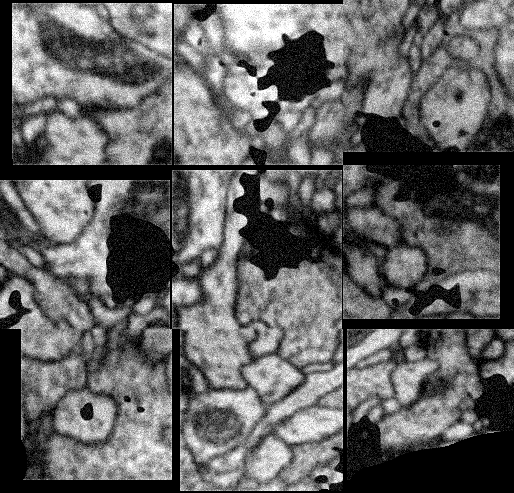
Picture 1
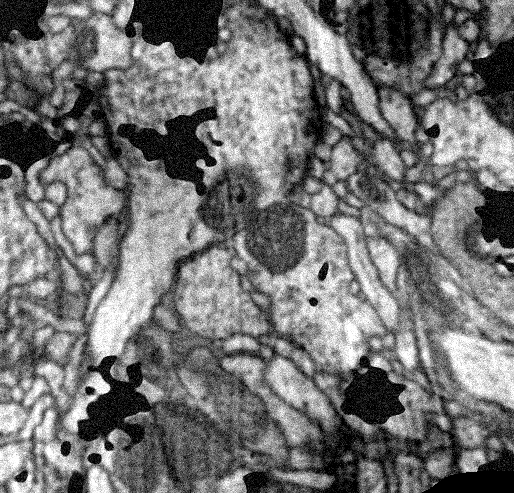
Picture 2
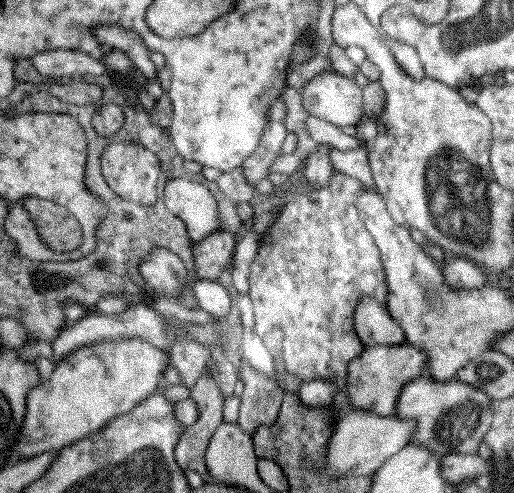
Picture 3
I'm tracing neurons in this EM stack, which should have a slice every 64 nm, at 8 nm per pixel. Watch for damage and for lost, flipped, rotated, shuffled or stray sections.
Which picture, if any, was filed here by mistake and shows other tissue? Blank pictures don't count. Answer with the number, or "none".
2

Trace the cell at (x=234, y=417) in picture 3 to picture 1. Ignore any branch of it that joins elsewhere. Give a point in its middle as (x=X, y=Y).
(x=415, y=352)

